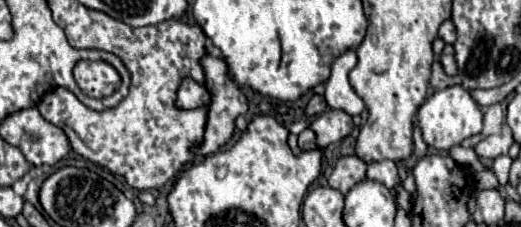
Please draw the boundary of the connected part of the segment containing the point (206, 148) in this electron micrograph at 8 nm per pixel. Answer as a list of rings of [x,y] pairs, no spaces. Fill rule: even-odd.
[[[206,54],[206,56],[200,58],[200,64],[202,64],[202,70],[204,70],[206,88],[210,90],[210,106],[208,106],[208,122],[206,122],[204,138],[202,138],[202,142],[198,146],[192,148],[194,158],[214,154],[220,146],[224,146],[230,140],[232,132],[234,132],[234,118],[240,116],[240,114],[246,114],[246,110],[248,110],[246,96],[240,92],[238,84],[234,80],[230,80],[228,68],[226,68],[226,62],[224,60]]]

